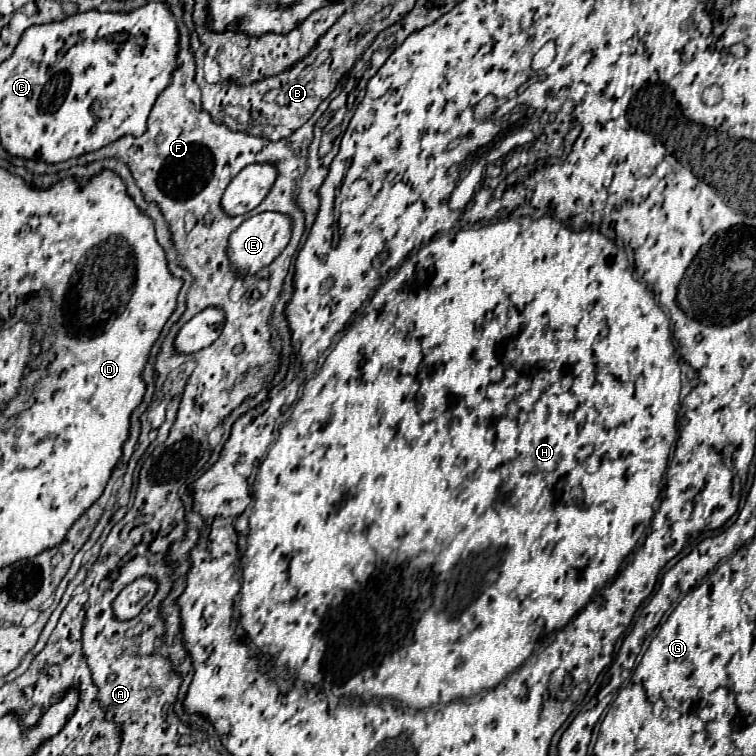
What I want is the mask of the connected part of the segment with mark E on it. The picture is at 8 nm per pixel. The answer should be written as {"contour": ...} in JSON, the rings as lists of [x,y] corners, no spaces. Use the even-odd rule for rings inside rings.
{"contour":[[[263,212],[257,216],[247,218],[231,236],[227,246],[227,256],[231,262],[231,268],[239,276],[251,276],[257,274],[261,268],[269,266],[287,246],[291,238],[291,220],[285,214],[279,212]]]}

